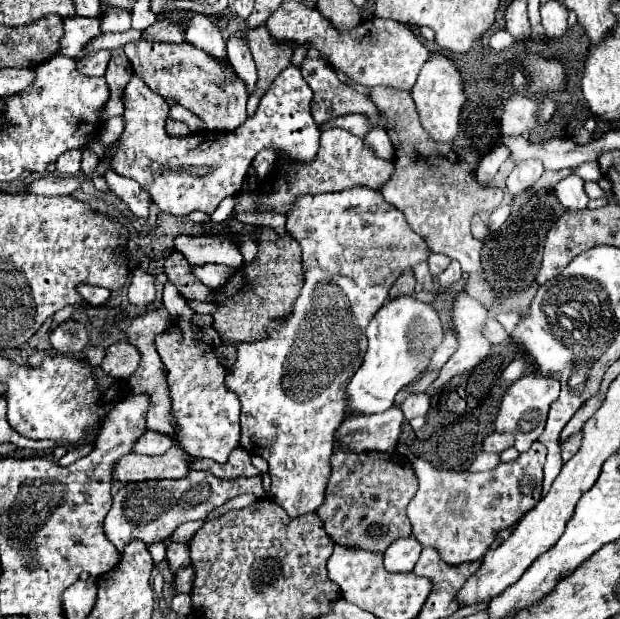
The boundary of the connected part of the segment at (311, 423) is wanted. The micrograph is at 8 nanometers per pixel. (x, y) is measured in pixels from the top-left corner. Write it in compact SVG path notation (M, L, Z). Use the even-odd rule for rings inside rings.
M351 188L351 190L345 190L345 192L329 192L329 194L317 194L317 196L299 196L299 200L295 200L295 206L287 214L287 232L303 248L303 288L301 288L301 294L297 296L291 314L287 314L285 318L275 320L267 326L267 336L263 340L255 343L239 343L235 346L237 348L237 362L235 362L233 370L229 370L225 384L241 400L241 446L249 454L257 454L257 456L267 460L269 476L271 476L271 500L275 504L283 506L283 510L291 518L297 518L297 516L303 516L307 512L315 512L323 504L325 488L327 488L327 480L329 480L329 472L331 472L329 458L331 458L333 446L335 446L335 430L339 428L339 424L345 420L345 414L347 414L345 412L345 388L347 388L349 380L353 378L355 370L361 366L363 356L367 352L365 328L367 328L369 320L373 318L373 314L387 300L389 288L401 276L401 272L405 268L413 268L415 264L427 260L429 250L427 250L425 240L409 228L405 216L395 206L387 204L379 190L369 190L369 188ZM341 292L343 292L349 308L341 308Z

